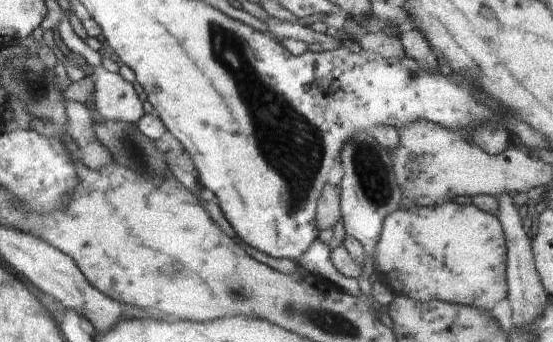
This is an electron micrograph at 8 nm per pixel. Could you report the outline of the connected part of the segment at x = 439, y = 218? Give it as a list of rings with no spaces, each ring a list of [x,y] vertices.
[[[447,202],[443,205],[435,206],[411,206],[407,209],[392,211],[385,220],[378,235],[378,240],[374,249],[374,271],[377,277],[382,280],[392,290],[399,289],[399,294],[409,296],[411,299],[420,302],[431,300],[443,300],[454,304],[461,303],[464,306],[475,306],[478,309],[493,309],[501,299],[507,298],[508,285],[506,282],[506,239],[501,222],[497,216],[484,212],[476,208],[473,204],[459,205],[454,202]]]

